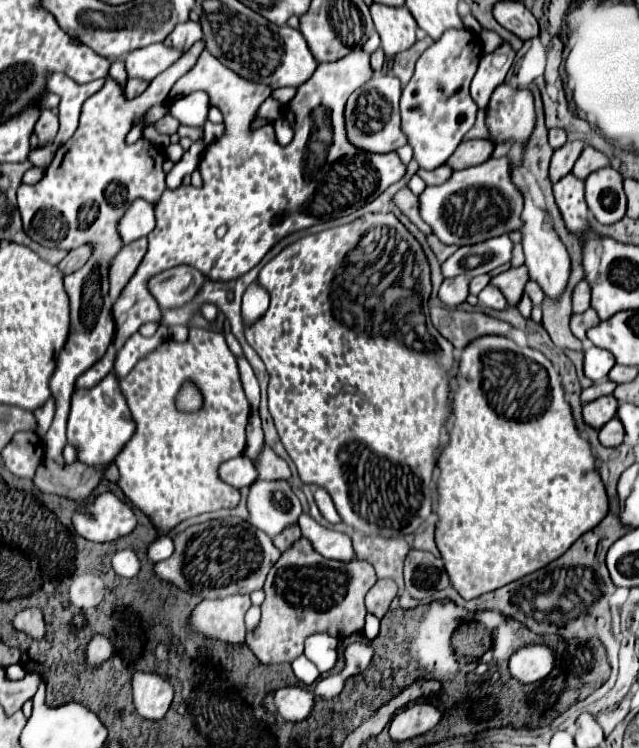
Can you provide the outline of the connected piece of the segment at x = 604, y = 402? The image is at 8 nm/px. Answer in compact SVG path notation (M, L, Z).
M610 394L610 396L602 396L590 404L584 404L582 408L582 418L588 426L592 426L594 430L600 430L616 412L616 398Z

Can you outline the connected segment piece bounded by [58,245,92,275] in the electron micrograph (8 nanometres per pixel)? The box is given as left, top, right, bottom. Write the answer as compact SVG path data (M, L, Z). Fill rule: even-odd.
M84 245L72 250L58 265L63 275L71 274L80 269L89 259L92 253L91 245Z

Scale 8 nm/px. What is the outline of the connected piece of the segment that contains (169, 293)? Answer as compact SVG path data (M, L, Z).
M186 264L162 270L148 280L148 290L160 308L176 308L192 300L204 284L206 276Z

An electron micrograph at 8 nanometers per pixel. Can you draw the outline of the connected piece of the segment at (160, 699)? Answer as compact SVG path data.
M134 672L132 676L133 704L140 716L160 720L170 708L174 690L171 682L158 674Z

